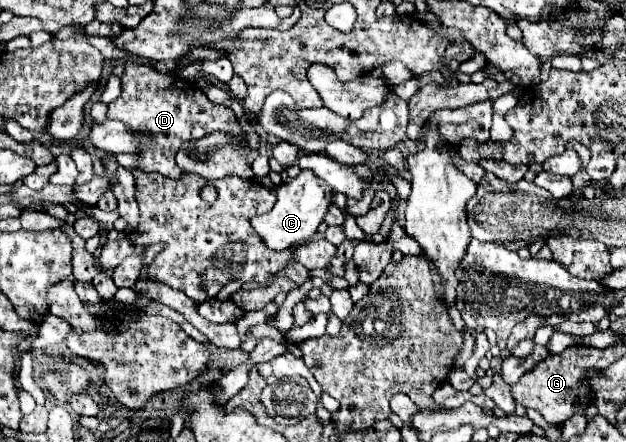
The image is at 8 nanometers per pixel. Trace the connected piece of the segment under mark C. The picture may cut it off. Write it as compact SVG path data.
M302 170L296 178L288 178L278 188L278 200L268 214L252 218L252 228L260 234L262 242L272 250L290 250L308 242L318 224L322 222L328 206L332 202L332 188L326 182L320 182L310 170Z

